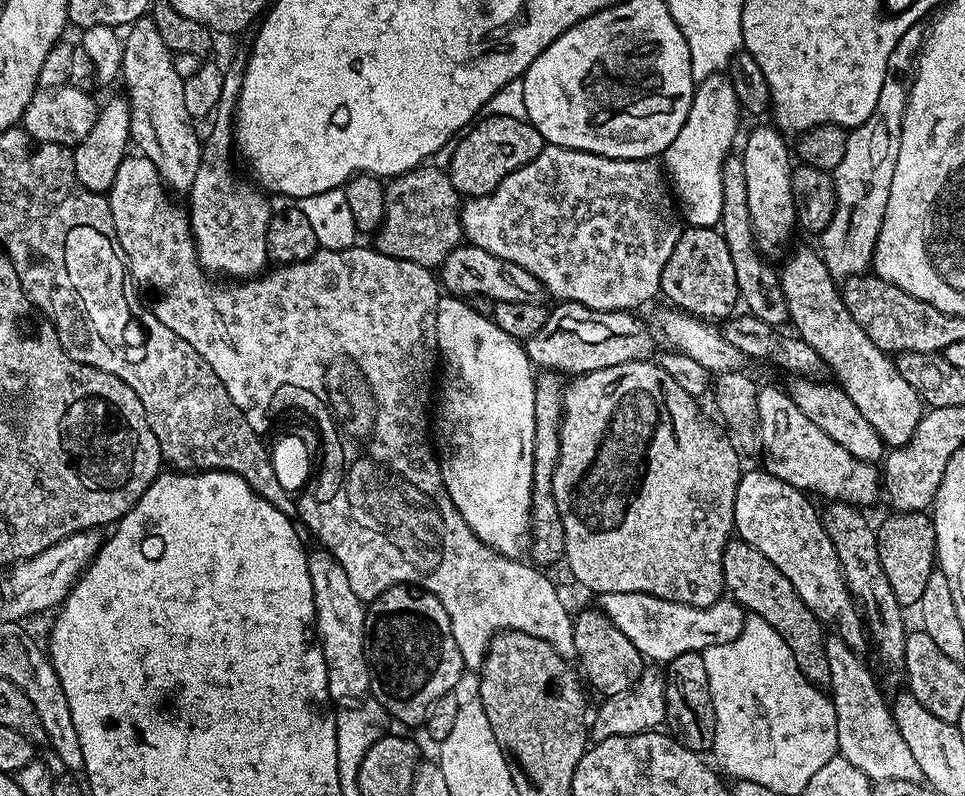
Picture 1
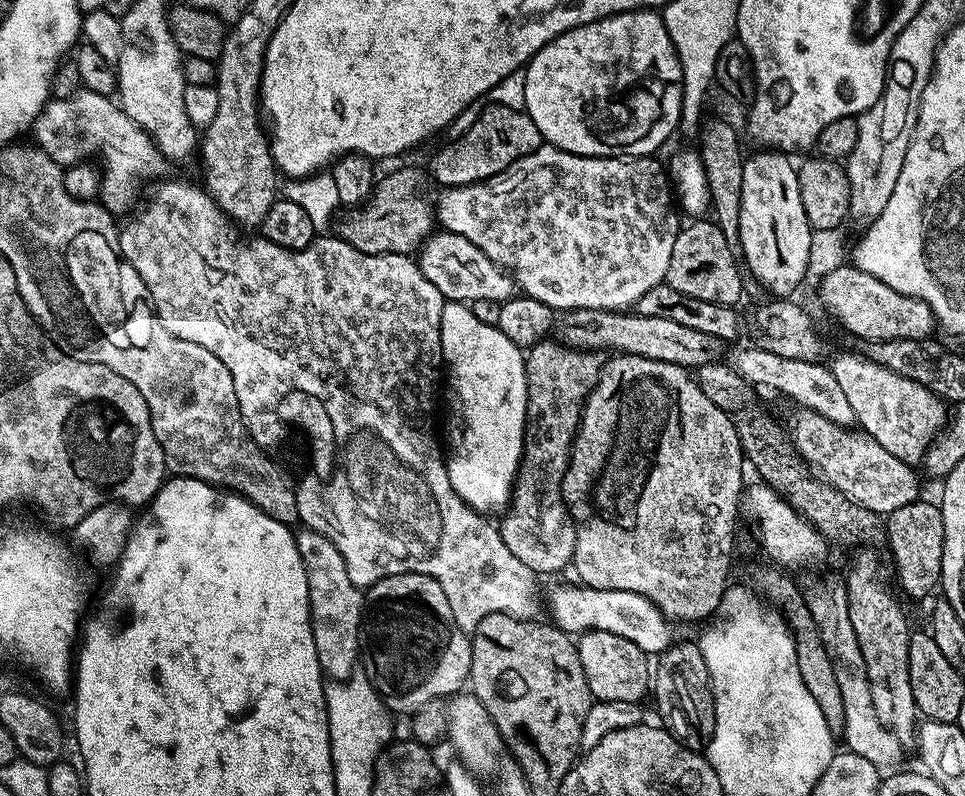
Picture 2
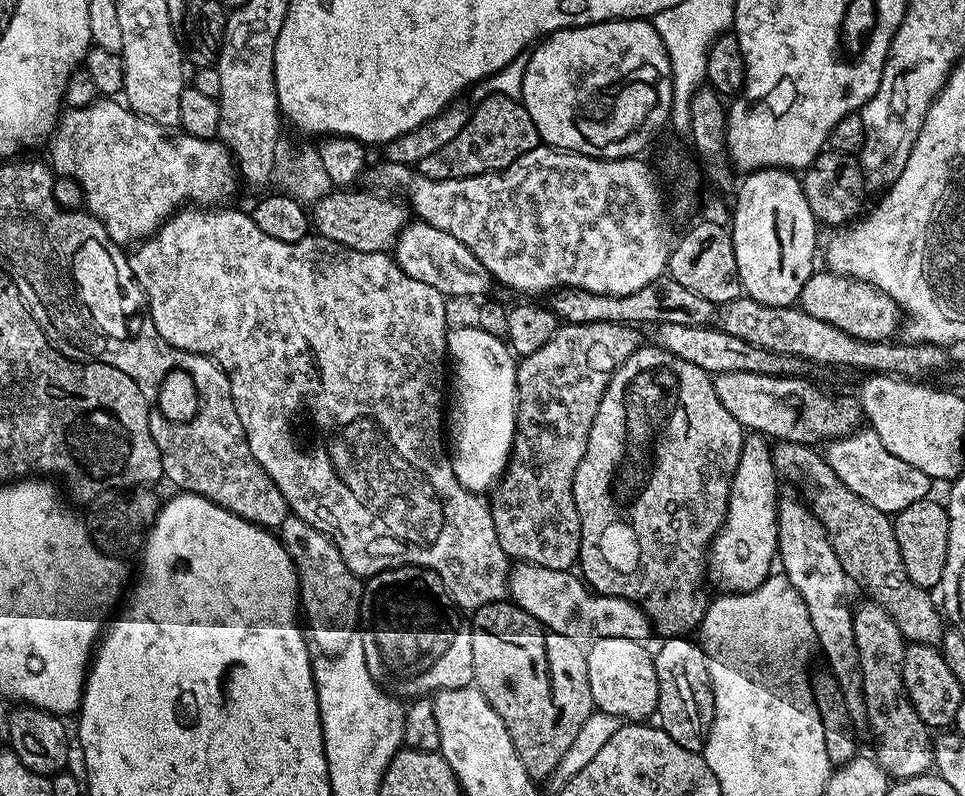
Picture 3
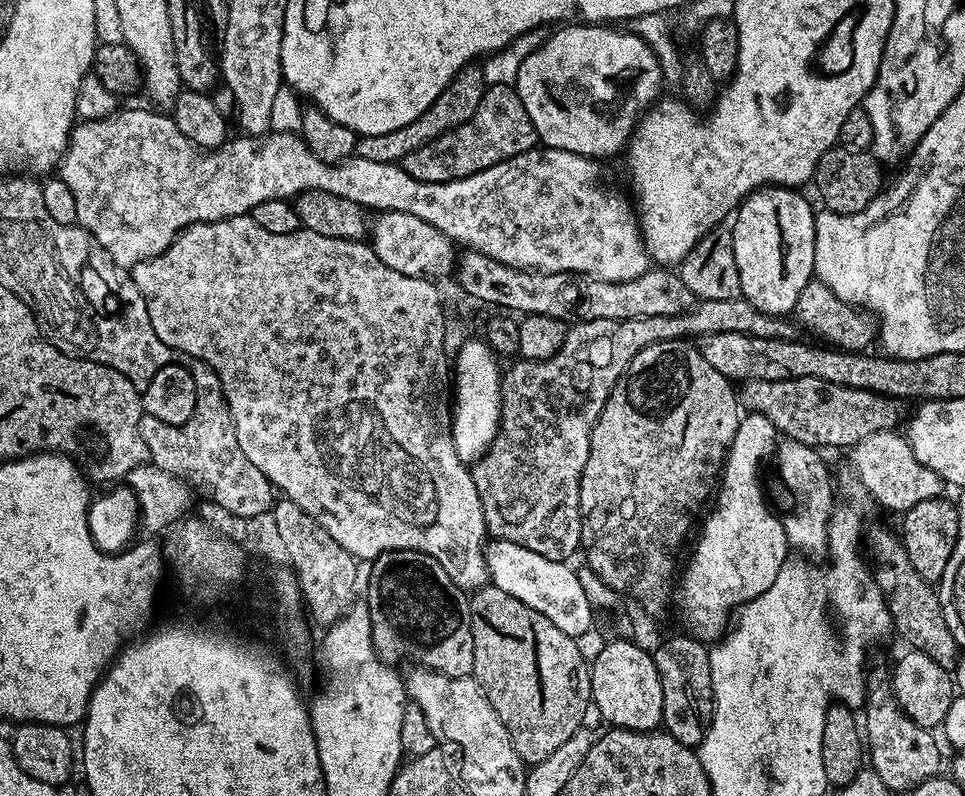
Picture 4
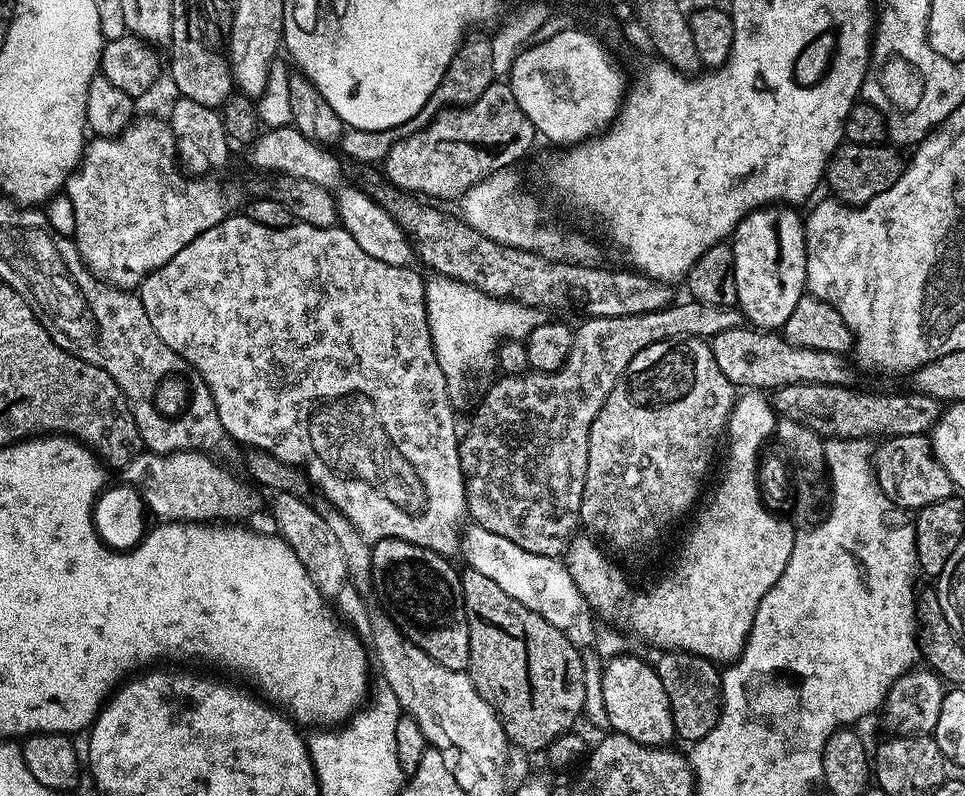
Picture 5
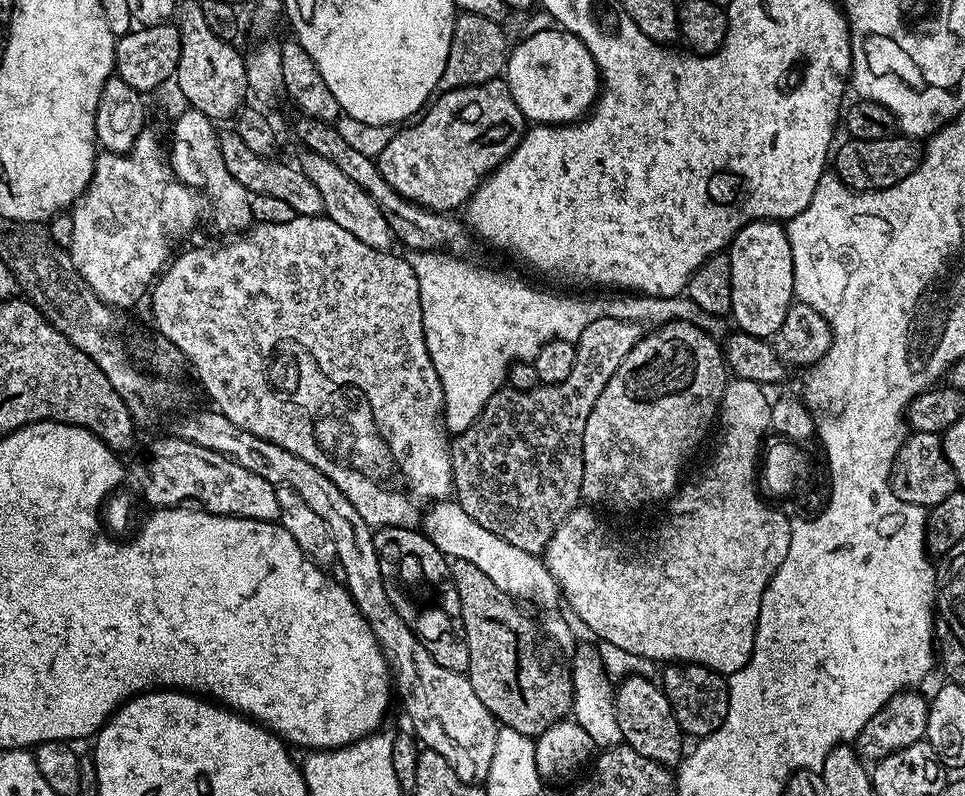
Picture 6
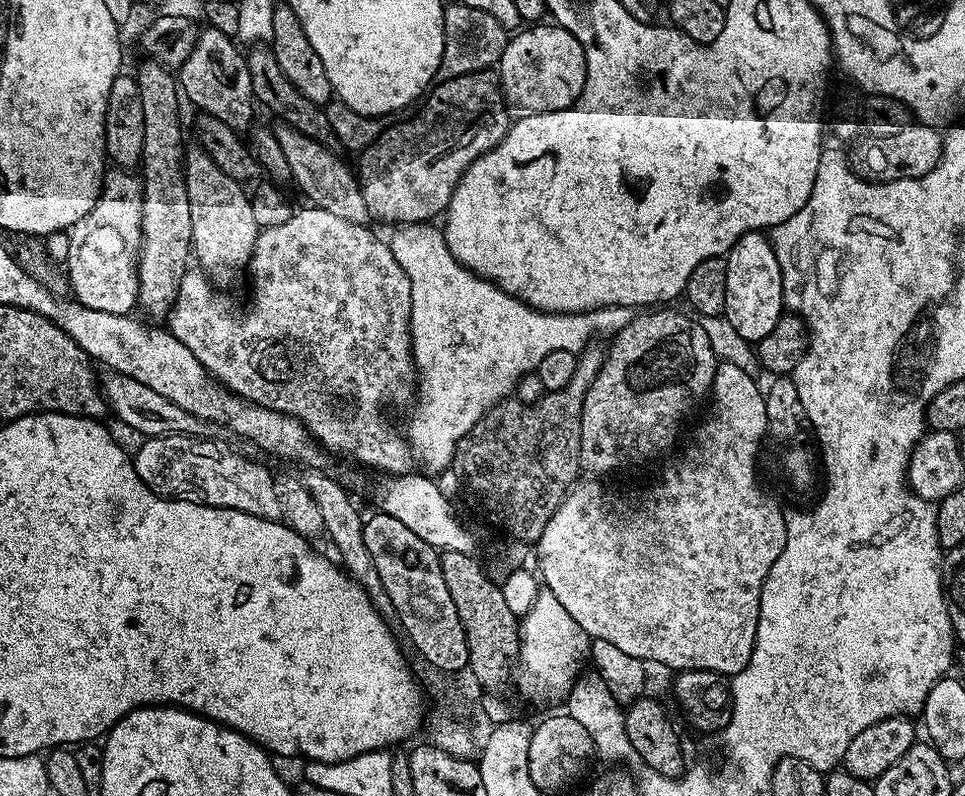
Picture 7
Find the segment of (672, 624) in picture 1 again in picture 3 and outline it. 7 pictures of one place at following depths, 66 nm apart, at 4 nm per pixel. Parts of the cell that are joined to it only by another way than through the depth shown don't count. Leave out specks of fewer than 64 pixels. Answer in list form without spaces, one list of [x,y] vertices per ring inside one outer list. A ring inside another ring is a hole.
[[[524,561],[509,571],[509,595],[513,603],[538,618],[549,631],[564,634],[575,640],[590,634],[600,637],[630,638],[647,641],[650,621],[633,600],[594,593],[573,571],[550,570]]]

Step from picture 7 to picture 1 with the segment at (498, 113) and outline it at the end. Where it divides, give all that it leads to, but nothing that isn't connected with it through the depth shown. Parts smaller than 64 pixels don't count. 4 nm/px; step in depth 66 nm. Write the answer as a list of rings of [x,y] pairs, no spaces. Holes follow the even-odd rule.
[[[490,115],[477,119],[455,144],[456,149],[452,152],[452,161],[446,164],[446,171],[453,186],[464,198],[490,194],[502,178],[526,166],[526,162],[534,162],[534,158],[538,158],[540,151],[546,147],[542,134],[538,134],[527,119]]]

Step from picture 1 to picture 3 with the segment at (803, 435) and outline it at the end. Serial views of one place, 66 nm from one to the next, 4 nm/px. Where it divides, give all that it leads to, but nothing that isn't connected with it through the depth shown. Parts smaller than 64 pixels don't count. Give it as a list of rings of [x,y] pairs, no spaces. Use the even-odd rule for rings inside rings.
[[[857,430],[849,436],[829,439],[826,447],[826,459],[834,474],[838,474],[842,483],[854,490],[858,498],[870,502],[870,506],[878,506],[878,510],[883,512],[895,514],[906,510],[906,506],[914,506],[914,502],[925,499],[934,487],[931,476],[922,474],[922,470],[914,470],[910,462],[896,458],[890,450],[886,450],[882,438],[871,430]]]

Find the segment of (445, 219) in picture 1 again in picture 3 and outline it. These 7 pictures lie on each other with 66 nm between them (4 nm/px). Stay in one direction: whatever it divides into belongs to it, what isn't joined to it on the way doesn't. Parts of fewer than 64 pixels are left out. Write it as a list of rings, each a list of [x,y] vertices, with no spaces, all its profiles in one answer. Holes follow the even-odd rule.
[[[332,190],[311,205],[310,220],[315,231],[330,238],[330,242],[338,242],[350,250],[388,252],[400,237],[405,224],[409,223],[409,209],[391,195],[381,194],[376,190],[352,191],[356,190]]]

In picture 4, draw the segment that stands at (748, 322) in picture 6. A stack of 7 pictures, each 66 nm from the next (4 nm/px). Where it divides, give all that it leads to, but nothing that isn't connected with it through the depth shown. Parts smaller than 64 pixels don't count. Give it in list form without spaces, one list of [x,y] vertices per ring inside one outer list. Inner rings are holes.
[[[776,185],[757,188],[740,204],[730,226],[735,262],[739,268],[741,297],[748,300],[760,313],[766,313],[767,316],[785,317],[789,315],[796,307],[802,287],[813,279],[815,273],[813,264],[816,212],[801,194],[802,192],[797,189]]]

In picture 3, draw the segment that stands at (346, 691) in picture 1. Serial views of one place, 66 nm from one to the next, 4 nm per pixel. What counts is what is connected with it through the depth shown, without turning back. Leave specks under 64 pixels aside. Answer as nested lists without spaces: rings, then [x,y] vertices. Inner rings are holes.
[[[289,514],[285,518],[278,535],[286,546],[300,579],[298,604],[302,609],[311,643],[315,647],[317,644],[324,654],[340,652],[346,642],[353,639],[352,627],[357,627],[360,618],[361,577],[353,574],[350,566],[343,561],[335,542],[327,534],[316,530],[309,522],[303,521],[295,514]]]

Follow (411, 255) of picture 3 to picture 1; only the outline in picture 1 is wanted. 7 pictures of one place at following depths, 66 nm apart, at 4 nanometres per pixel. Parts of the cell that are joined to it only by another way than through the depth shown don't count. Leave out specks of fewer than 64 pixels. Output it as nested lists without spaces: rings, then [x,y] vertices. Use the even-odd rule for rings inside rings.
[[[467,242],[461,243],[460,247],[455,248],[445,258],[438,276],[449,293],[461,298],[489,296],[493,302],[501,300],[502,302],[534,302],[535,304],[544,304],[546,300],[542,282],[538,282],[538,278],[534,278],[530,270],[516,266],[514,262],[506,262]]]

